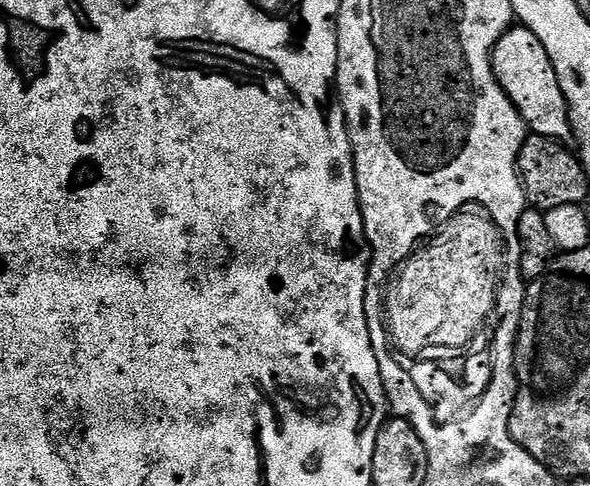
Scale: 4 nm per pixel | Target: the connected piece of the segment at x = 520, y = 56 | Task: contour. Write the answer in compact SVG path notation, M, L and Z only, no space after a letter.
M514 25L499 37L493 50L493 72L532 134L558 141L573 139L569 103L559 85L555 65L551 65L543 41L539 41L529 27Z

